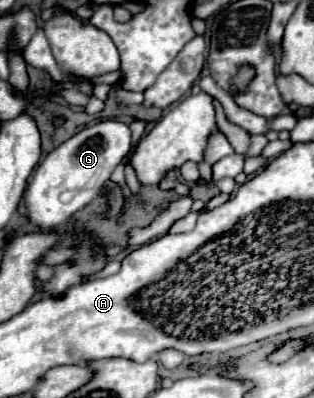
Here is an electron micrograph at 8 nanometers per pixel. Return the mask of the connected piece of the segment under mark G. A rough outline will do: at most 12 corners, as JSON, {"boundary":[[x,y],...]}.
{"boundary":[[129,125],[85,127],[35,169],[39,229],[89,205],[131,151]]}

